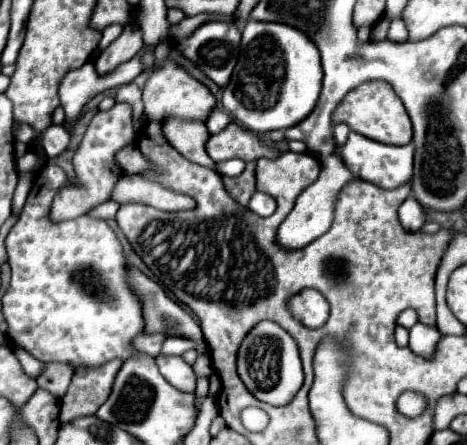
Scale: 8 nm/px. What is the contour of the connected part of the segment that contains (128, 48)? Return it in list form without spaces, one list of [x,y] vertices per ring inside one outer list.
[[[127,26],[123,30],[123,34],[97,56],[97,60],[95,60],[97,74],[113,72],[119,64],[131,60],[141,50],[141,46],[143,46],[141,32],[133,26]]]

